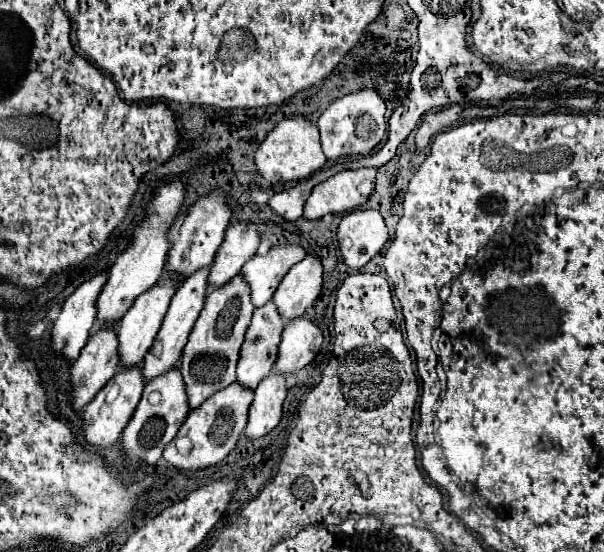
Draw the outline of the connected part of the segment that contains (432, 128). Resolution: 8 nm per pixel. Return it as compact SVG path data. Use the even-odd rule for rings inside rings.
M452 105L452 107L446 107L442 111L434 111L434 113L428 113L422 121L422 125L418 127L418 133L416 133L416 147L418 149L426 149L430 139L434 135L438 135L440 131L448 129L452 123L456 123L462 115L464 107L460 105Z

